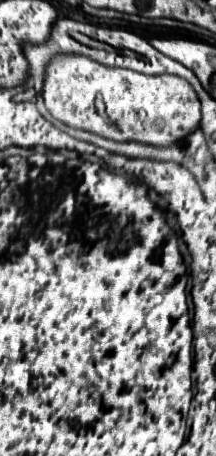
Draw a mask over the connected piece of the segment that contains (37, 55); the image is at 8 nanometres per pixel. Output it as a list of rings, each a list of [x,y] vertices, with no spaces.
[[[64,18],[56,24],[54,38],[48,42],[48,46],[42,46],[42,48],[38,46],[38,50],[36,46],[34,48],[28,46],[26,58],[30,64],[29,77],[44,77],[45,67],[57,54],[82,54],[82,56],[94,58],[96,62],[102,62],[102,66],[120,66],[124,70],[134,70],[140,74],[174,74],[188,82],[198,82],[196,76],[188,68],[184,68],[180,62],[154,50],[150,44],[146,44],[144,38],[122,28],[104,28],[104,26],[96,26],[88,22],[78,22],[72,18]]]

